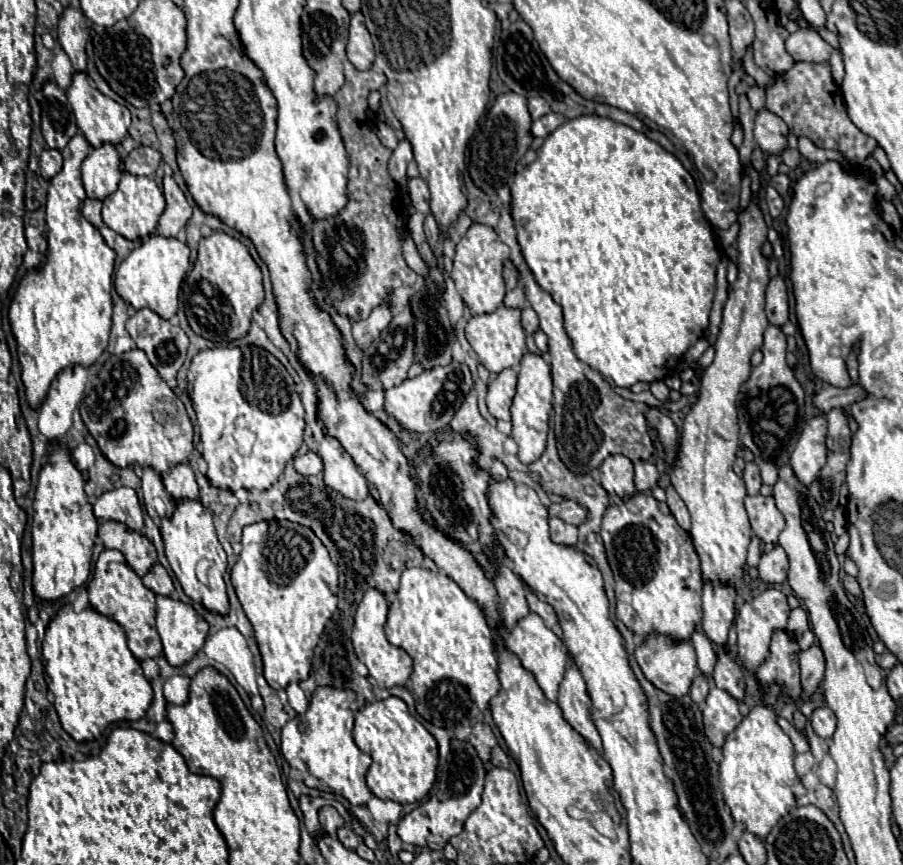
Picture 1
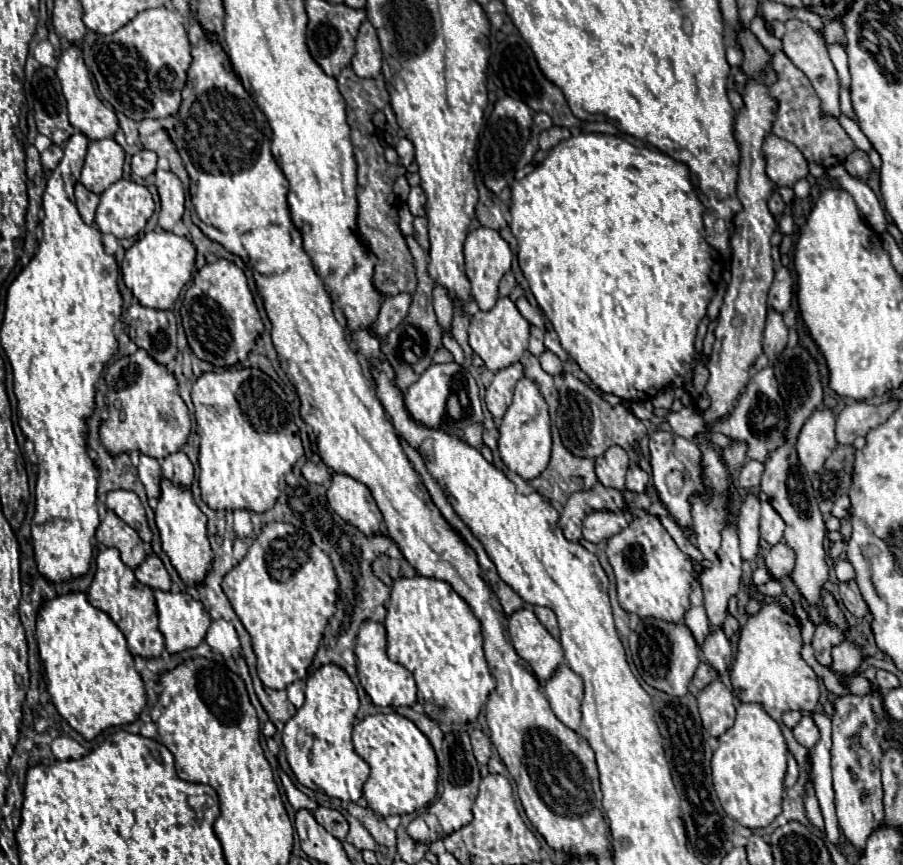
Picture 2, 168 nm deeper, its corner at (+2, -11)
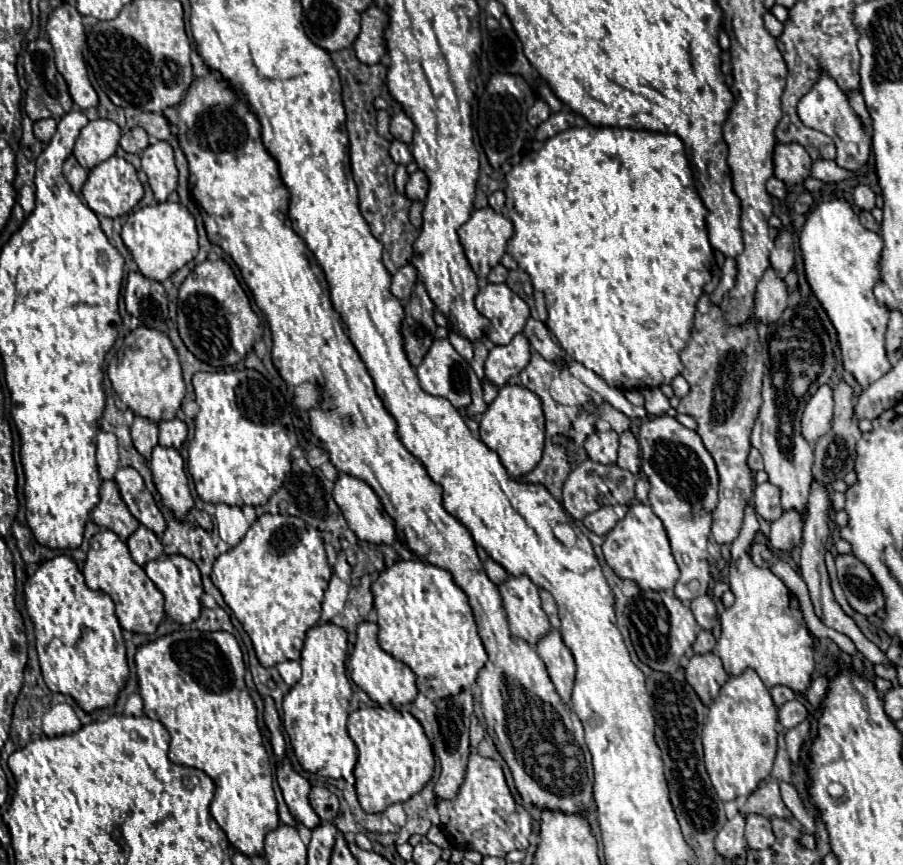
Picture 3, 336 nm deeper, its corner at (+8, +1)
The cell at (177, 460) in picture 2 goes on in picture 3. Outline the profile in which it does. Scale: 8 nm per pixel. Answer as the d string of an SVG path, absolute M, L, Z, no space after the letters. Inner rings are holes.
M180 419L160 421L158 427L160 427L158 443L160 443L162 447L174 447L174 449L180 449L182 443L186 441L188 429L186 429L186 425L184 425Z

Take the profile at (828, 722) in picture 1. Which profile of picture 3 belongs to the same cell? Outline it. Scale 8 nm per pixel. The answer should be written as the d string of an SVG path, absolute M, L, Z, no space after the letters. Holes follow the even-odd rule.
M796 699L784 703L782 709L778 711L778 719L784 725L784 729L792 729L792 727L800 725L806 717L808 717L808 709L800 701L796 701Z

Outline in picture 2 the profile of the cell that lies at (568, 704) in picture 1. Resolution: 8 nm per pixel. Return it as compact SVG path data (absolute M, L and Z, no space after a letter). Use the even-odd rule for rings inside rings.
M562 663L556 667L552 677L544 683L544 691L546 691L546 697L548 697L556 717L566 727L578 731L580 719L582 719L580 701L584 695L582 679L578 679L578 675L574 675L574 671L570 671L570 667L566 667L566 663Z

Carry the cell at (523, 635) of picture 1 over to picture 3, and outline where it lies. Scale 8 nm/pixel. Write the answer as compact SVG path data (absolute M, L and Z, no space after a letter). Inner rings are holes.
M510 577L500 585L500 595L512 635L536 645L550 633L552 627L540 607L538 587L528 577Z

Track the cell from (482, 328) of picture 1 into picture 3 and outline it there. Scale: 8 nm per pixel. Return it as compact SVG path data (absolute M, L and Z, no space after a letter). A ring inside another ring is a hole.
M486 283L476 295L476 309L490 321L486 339L492 345L508 345L514 335L522 333L530 317L528 305L510 291L508 285Z

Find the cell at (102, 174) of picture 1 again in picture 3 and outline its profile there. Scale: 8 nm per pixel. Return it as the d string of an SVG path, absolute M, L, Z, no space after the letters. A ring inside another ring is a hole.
M92 119L82 131L74 145L74 157L84 169L94 169L102 161L110 159L120 141L120 127L110 119Z

